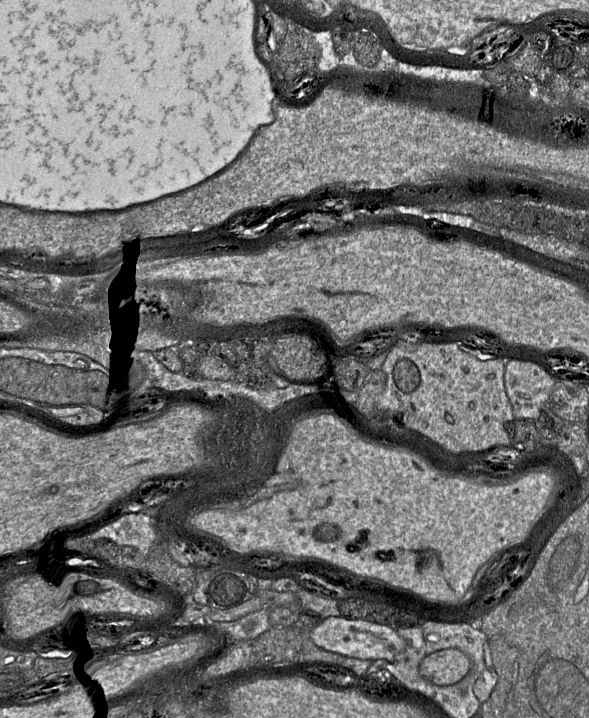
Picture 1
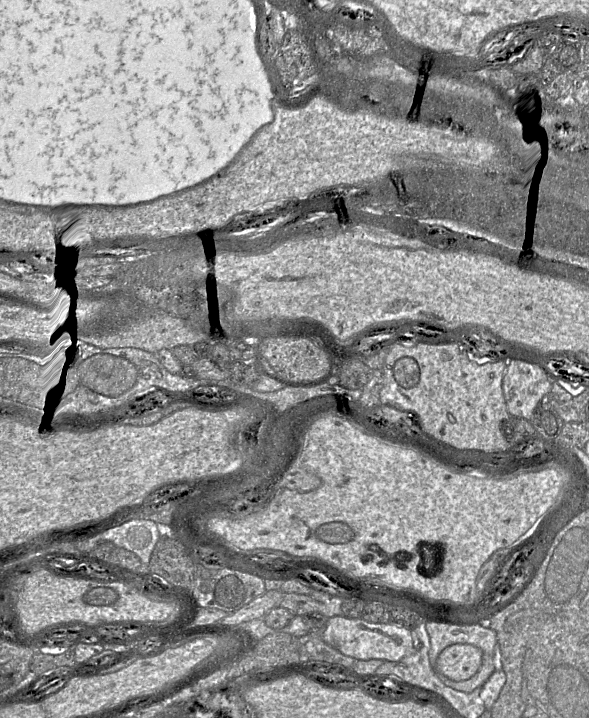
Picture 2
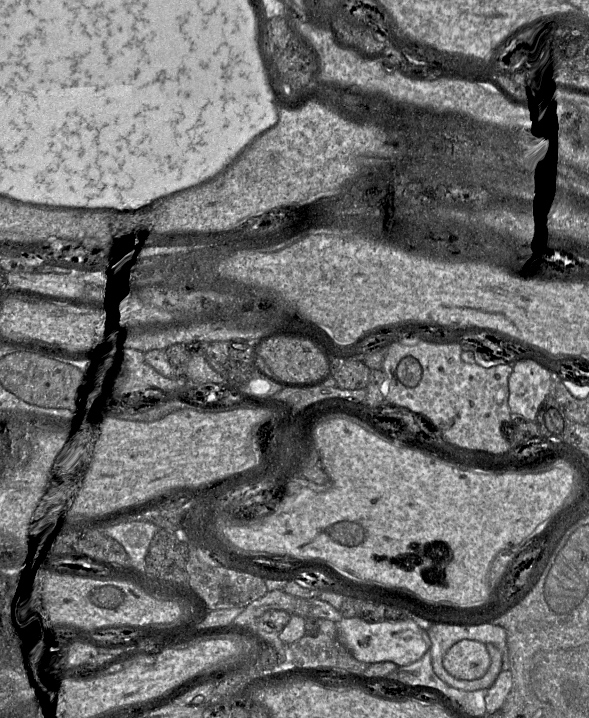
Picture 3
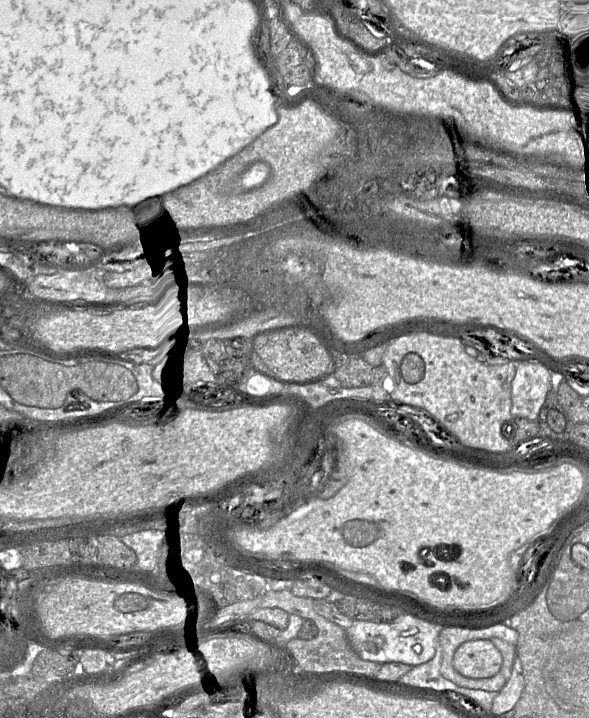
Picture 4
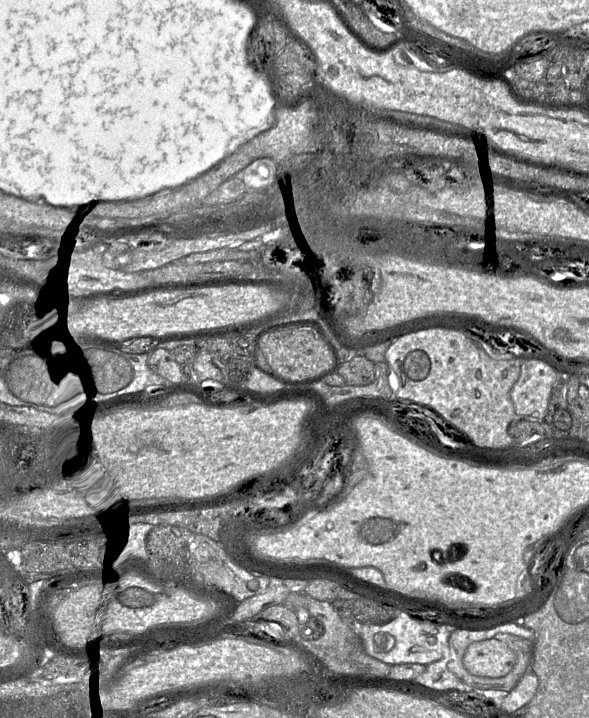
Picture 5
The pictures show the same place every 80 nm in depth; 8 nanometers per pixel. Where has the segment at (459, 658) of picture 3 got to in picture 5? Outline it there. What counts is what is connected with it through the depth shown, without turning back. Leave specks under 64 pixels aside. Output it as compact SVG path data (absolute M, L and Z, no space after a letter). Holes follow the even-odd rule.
M491 638L471 643L465 651L463 664L472 675L501 678L511 672L516 658L505 643Z

